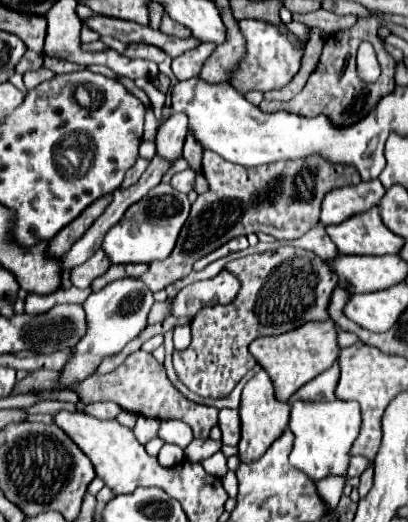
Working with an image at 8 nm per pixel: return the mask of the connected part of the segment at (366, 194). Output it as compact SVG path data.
M379 180L359 182L357 186L351 186L351 188L335 188L323 200L321 222L325 226L341 224L349 216L375 208L383 198L383 194L385 194L385 188Z

